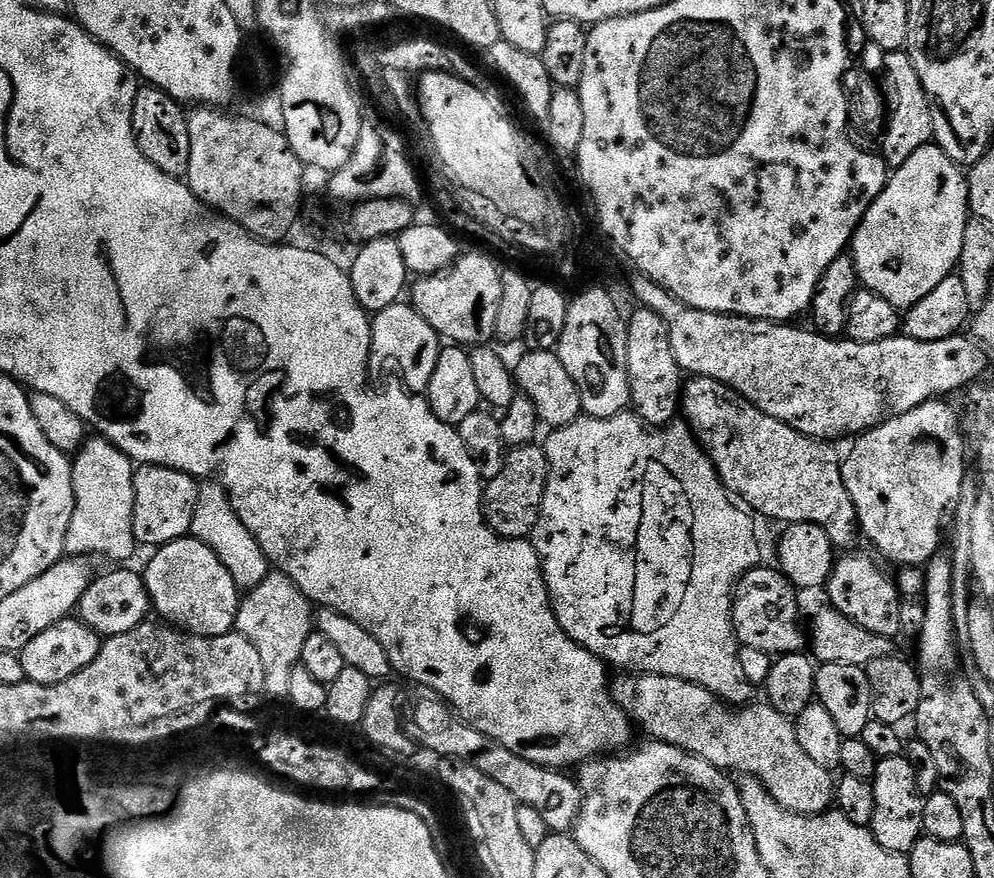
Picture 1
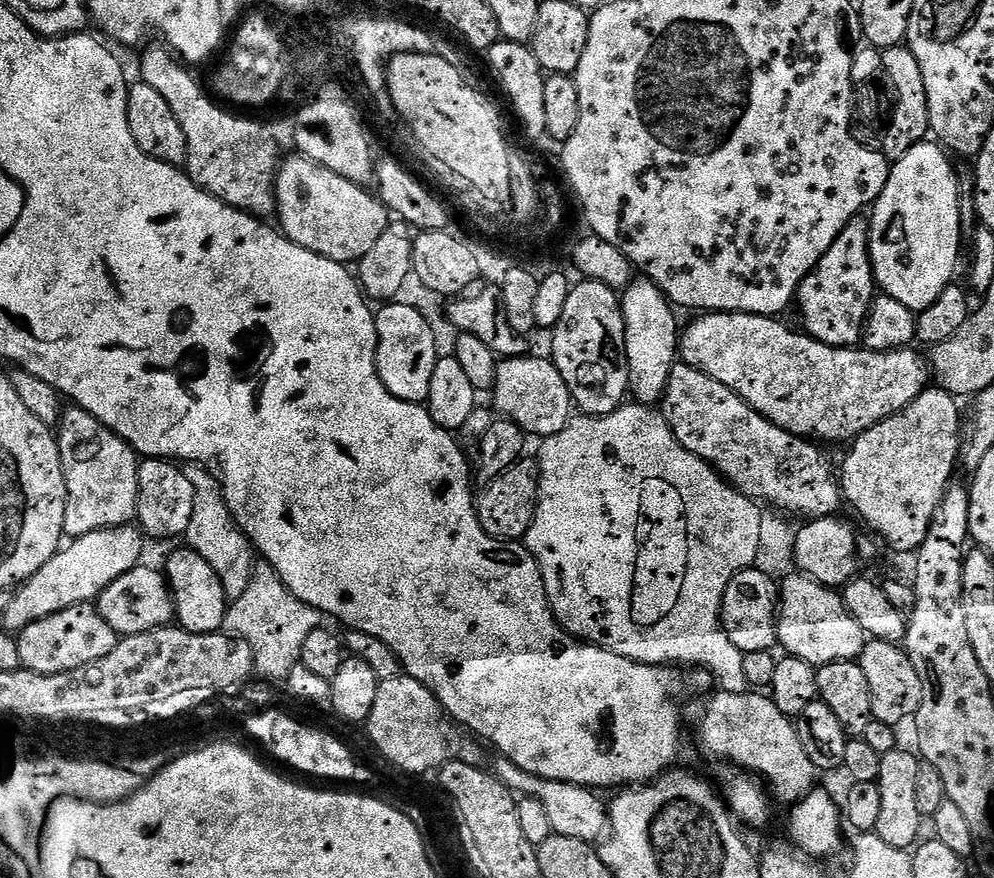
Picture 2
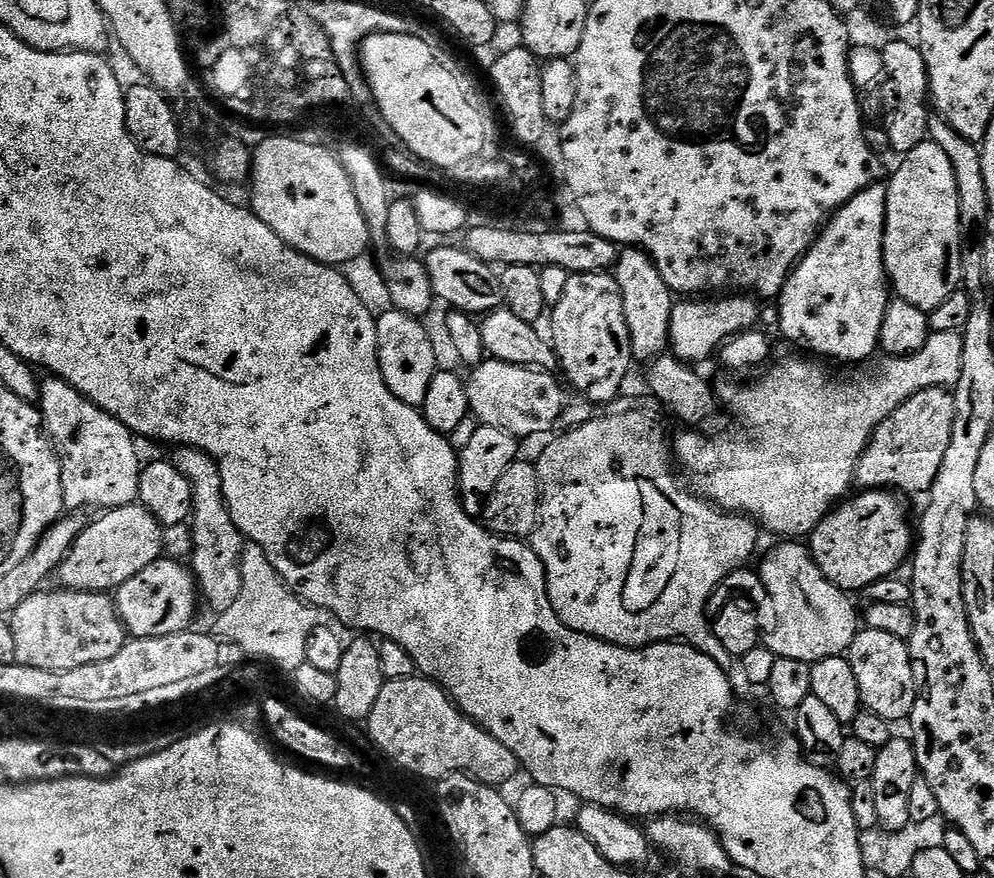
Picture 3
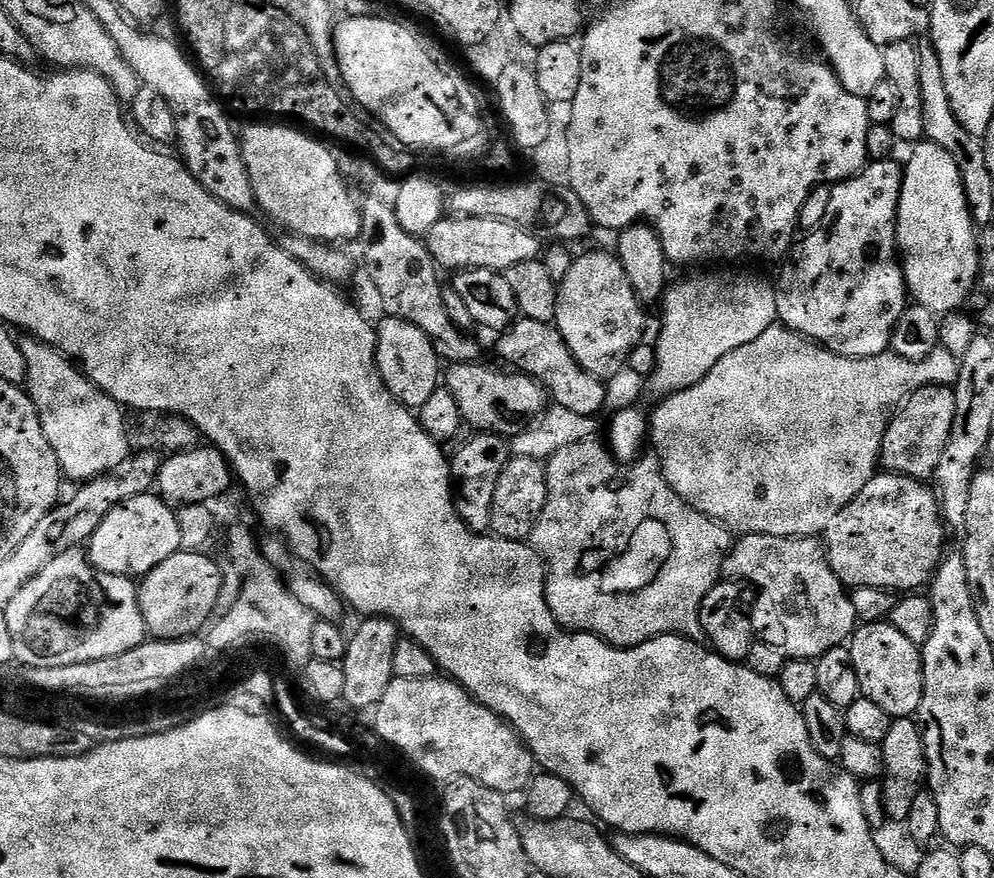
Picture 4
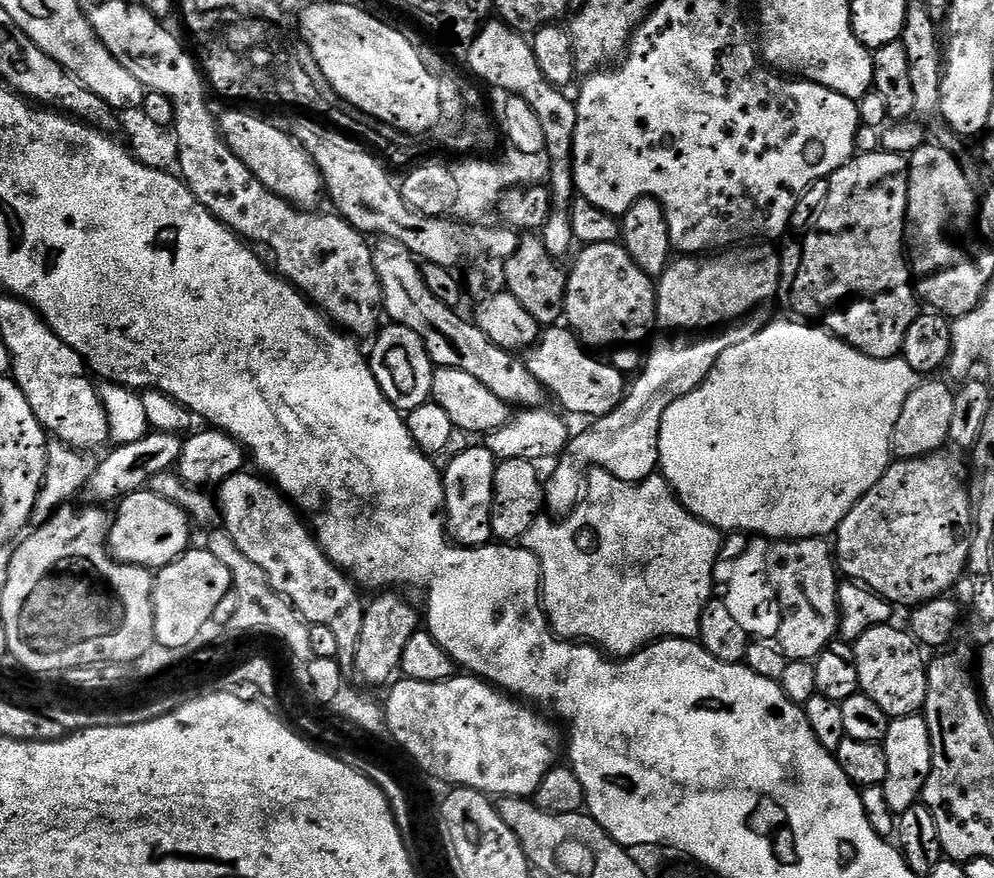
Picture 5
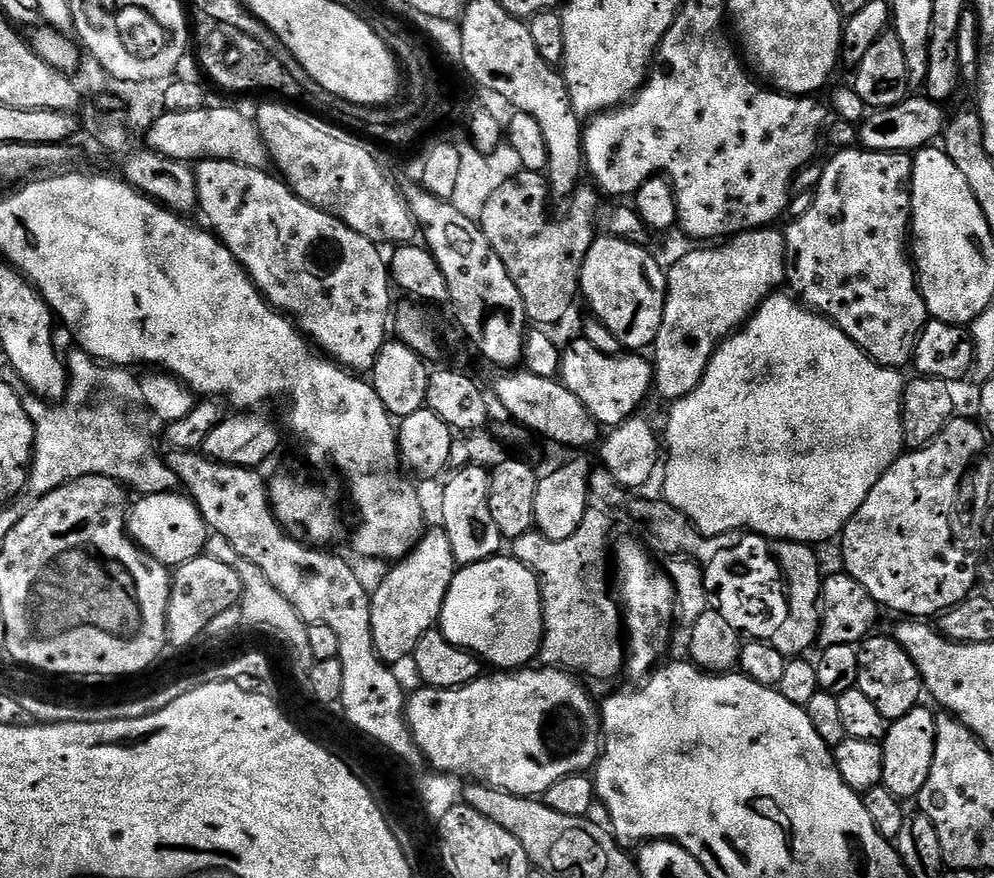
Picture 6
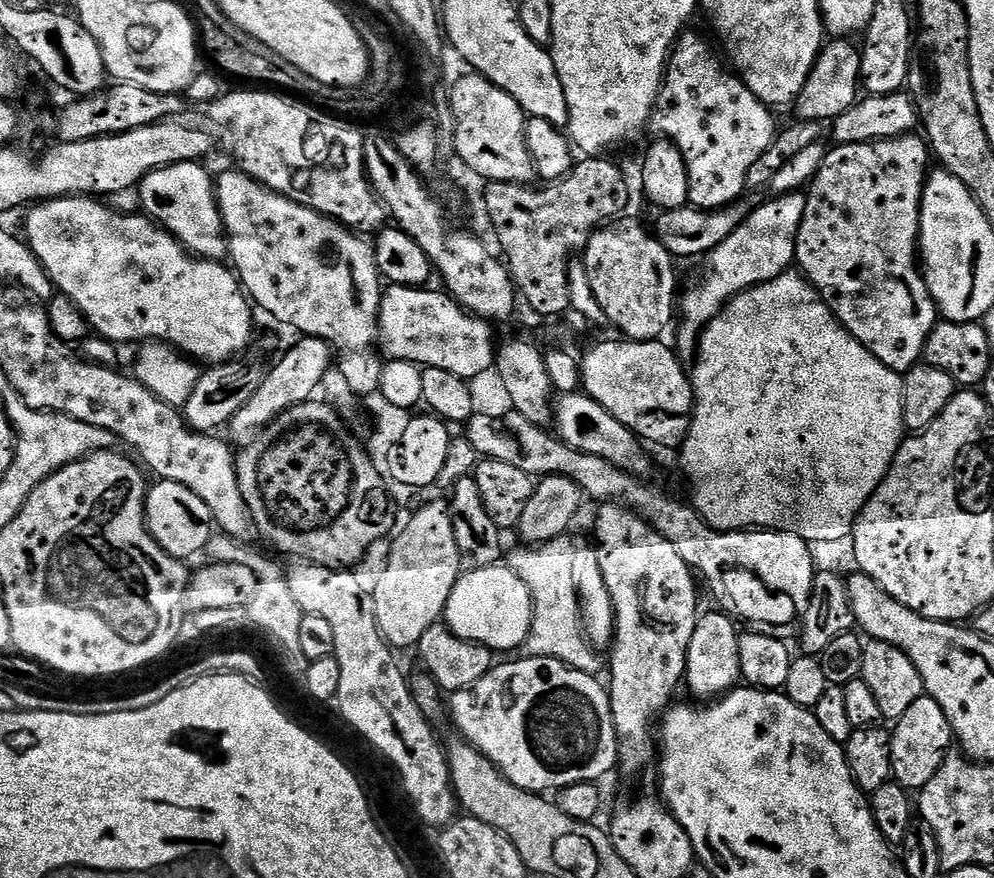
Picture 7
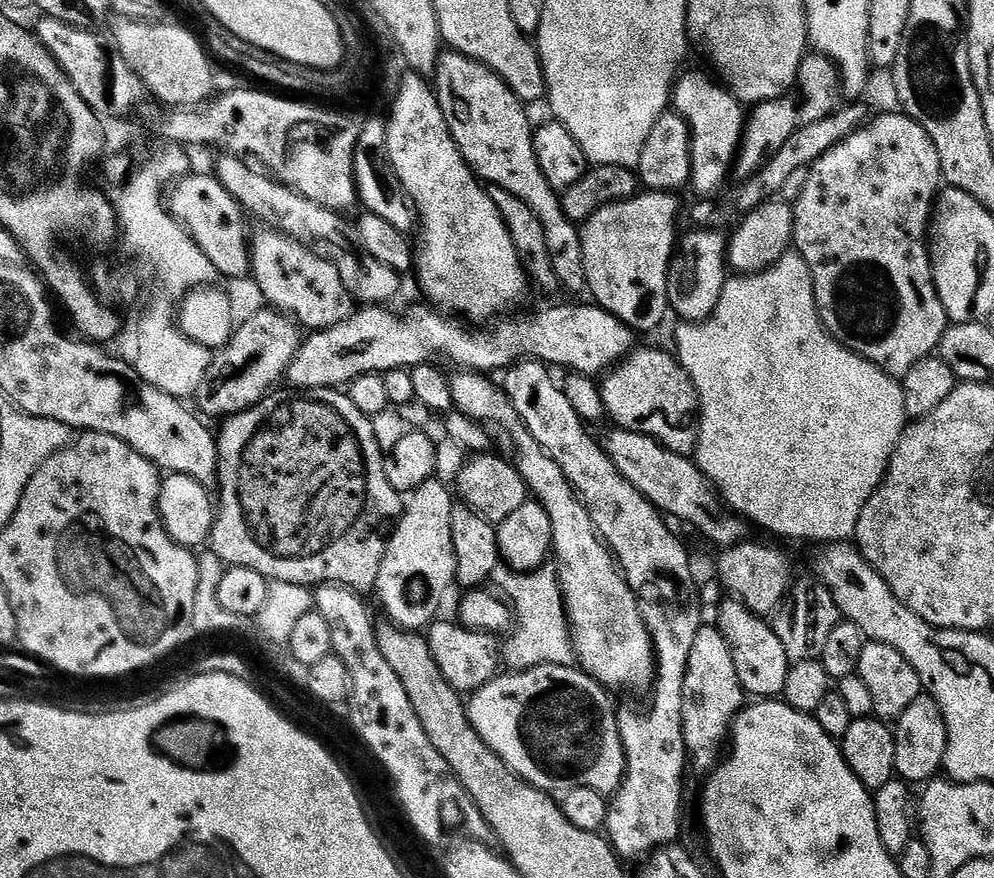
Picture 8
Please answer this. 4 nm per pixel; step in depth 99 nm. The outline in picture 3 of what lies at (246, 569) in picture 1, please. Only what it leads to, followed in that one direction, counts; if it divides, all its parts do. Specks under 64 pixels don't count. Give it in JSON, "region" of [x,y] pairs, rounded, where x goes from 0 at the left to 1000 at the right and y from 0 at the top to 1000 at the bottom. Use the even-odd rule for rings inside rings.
{"region":[[[177,508],[172,511],[171,526],[176,531],[193,554],[193,639],[191,646],[198,659],[199,674],[220,699],[231,695],[243,672],[243,626],[246,614],[235,599],[235,590],[225,571],[225,555],[221,543],[221,531],[213,519],[208,519],[198,510]]]}

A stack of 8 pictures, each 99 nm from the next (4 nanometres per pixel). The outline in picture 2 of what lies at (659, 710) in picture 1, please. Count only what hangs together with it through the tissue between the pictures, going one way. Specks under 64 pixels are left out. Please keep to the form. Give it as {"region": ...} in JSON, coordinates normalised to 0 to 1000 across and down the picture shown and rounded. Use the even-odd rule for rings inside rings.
{"region":[[[765,786],[717,788],[704,815],[704,847],[714,860],[760,882],[771,891],[780,910],[782,907],[785,911],[800,913],[822,896],[823,877],[811,860],[801,826],[783,809],[776,792]]]}

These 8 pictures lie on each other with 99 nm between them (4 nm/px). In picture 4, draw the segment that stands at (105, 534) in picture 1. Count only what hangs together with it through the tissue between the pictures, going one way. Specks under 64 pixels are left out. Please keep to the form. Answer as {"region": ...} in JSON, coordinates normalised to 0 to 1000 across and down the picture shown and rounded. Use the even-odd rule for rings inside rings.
{"region":[[[31,385],[21,386],[19,394],[22,408],[26,408],[26,445],[36,465],[42,494],[46,494],[46,503],[50,503],[50,513],[58,522],[61,539],[75,549],[88,549],[124,533],[131,518],[126,466],[96,442],[84,423],[56,396]]]}

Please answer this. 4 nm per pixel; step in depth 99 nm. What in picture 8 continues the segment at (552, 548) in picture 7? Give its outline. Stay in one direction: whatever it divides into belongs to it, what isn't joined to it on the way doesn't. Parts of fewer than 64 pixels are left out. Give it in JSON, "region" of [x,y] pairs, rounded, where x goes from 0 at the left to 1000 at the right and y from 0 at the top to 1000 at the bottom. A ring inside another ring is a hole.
{"region":[[[504,641],[497,649],[494,669],[504,680],[513,685],[517,698],[517,714],[505,738],[505,752],[514,764],[528,765],[537,759],[580,760],[579,741],[575,735],[575,721],[571,718],[571,697],[567,694],[567,678],[563,671],[563,657],[555,645],[540,647],[538,651],[519,651]]]}

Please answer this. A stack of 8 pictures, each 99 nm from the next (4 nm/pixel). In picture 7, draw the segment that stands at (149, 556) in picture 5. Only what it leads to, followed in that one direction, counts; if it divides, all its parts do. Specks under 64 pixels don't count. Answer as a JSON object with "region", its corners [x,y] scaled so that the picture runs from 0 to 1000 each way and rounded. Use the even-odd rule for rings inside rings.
{"region":[[[158,546],[156,550],[154,556],[152,552],[148,557],[145,566],[145,589],[151,608],[159,622],[167,626],[167,631],[186,640],[192,639],[192,633],[197,633],[200,629],[202,632],[208,625],[211,613],[215,609],[211,576],[207,576],[207,572],[203,572],[195,558],[187,558],[187,554],[179,549]]]}

